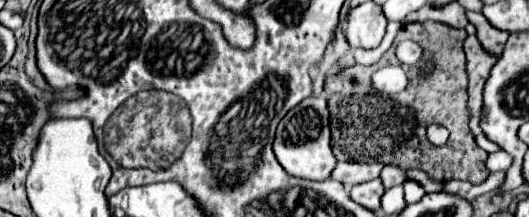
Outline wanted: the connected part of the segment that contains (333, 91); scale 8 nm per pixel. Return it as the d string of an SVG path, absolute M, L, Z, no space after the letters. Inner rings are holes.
M433 24L435 34L427 34L425 36L425 28L421 28L421 34L415 34L415 42L419 42L419 46L423 48L423 58L421 62L433 58L435 60L435 70L431 76L421 78L419 76L419 64L417 66L403 66L409 78L409 84L403 92L393 94L393 96L385 96L381 92L377 92L371 84L371 74L387 64L397 64L395 58L395 46L399 44L399 40L403 38L411 38L413 32L419 32L417 28L413 30L411 26L405 26L399 34L399 38L393 42L393 46L385 52L385 56L373 64L373 66L353 66L347 68L343 74L327 78L325 80L325 92L327 92L327 100L329 100L329 112L331 112L331 146L333 152L337 156L337 160L345 162L345 160L353 160L353 162L365 162L365 164L373 164L373 162L381 162L381 158L387 158L387 164L395 164L403 170L407 168L421 168L425 172L429 172L435 180L447 182L447 180L469 180L469 182L483 182L489 176L489 170L485 166L487 160L487 152L481 150L475 144L475 136L469 130L469 114L467 114L467 84L451 84L451 82L467 82L467 70L465 70L465 54L463 54L463 40L467 38L465 30L457 30L451 28L447 24ZM437 120L441 122L441 126L445 126L449 130L449 140L443 146L433 146L427 140L427 126Z

